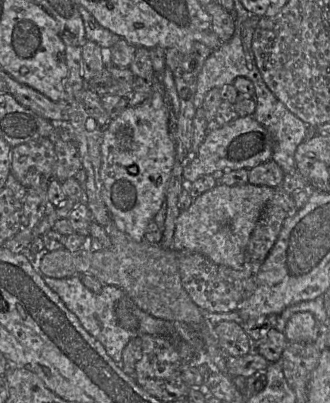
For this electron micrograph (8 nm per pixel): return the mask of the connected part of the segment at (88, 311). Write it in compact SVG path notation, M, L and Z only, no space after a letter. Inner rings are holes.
M36 269L42 276L46 285L54 291L69 311L79 320L82 327L105 348L107 354L121 365L122 352L128 342L138 336L136 330L129 330L120 325L118 321L118 307L139 308L125 292L118 287L104 285L100 293L89 290L81 281L79 276L72 276L63 279L50 278Z

